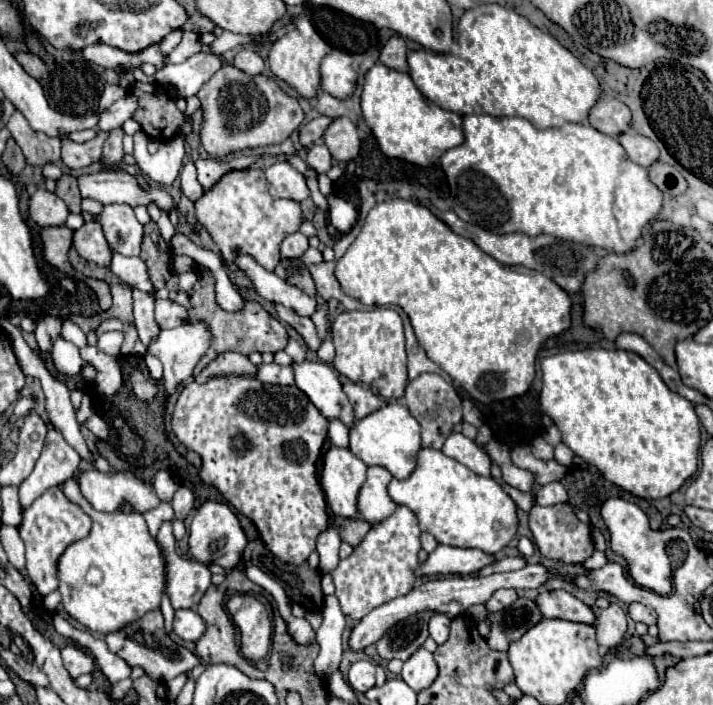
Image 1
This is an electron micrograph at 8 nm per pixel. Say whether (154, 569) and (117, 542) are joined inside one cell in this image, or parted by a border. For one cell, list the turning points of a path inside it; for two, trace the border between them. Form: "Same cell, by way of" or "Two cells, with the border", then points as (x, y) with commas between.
Same cell, by way of (135, 559)

